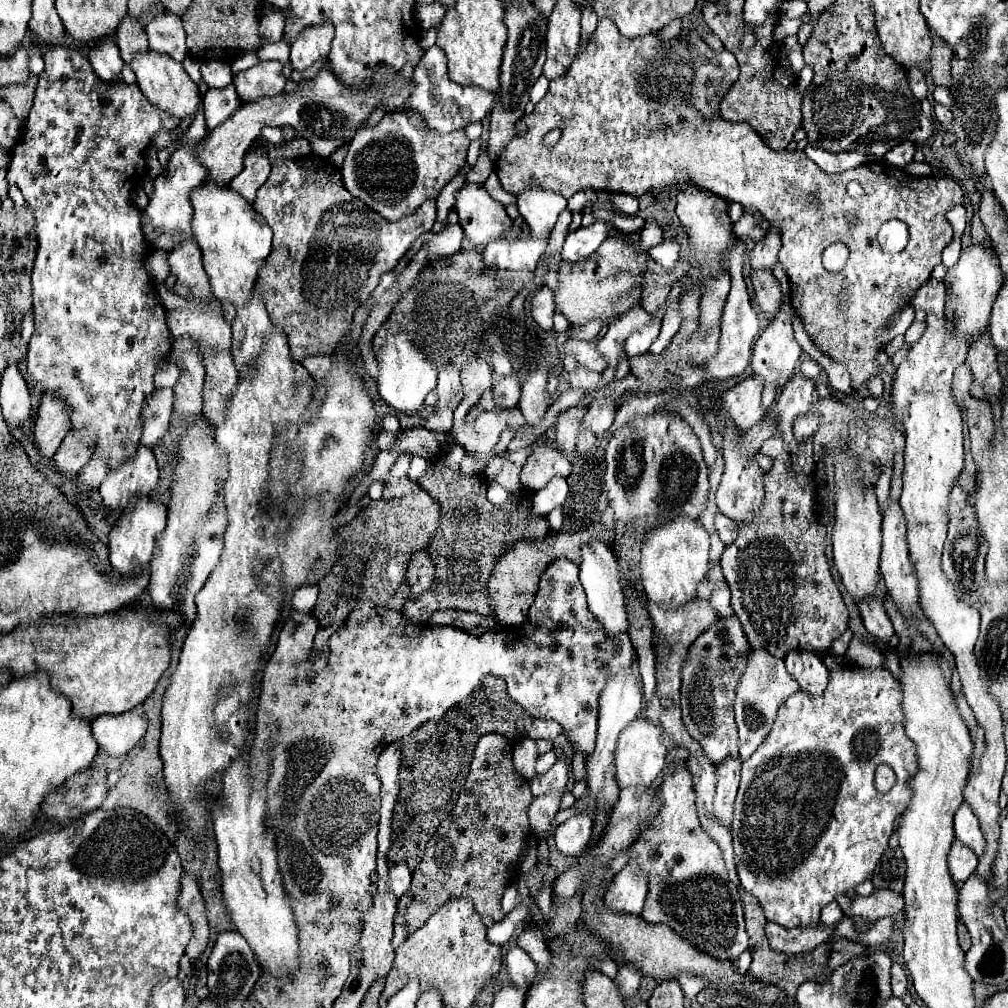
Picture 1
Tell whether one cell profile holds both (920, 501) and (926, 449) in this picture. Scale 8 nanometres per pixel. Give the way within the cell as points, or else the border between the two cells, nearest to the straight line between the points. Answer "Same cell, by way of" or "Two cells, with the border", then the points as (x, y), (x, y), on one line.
Same cell, by way of (920, 475)

